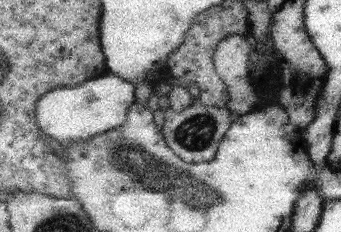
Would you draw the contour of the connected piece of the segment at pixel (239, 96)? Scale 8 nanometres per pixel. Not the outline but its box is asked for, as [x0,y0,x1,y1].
[214,35,257,117]

